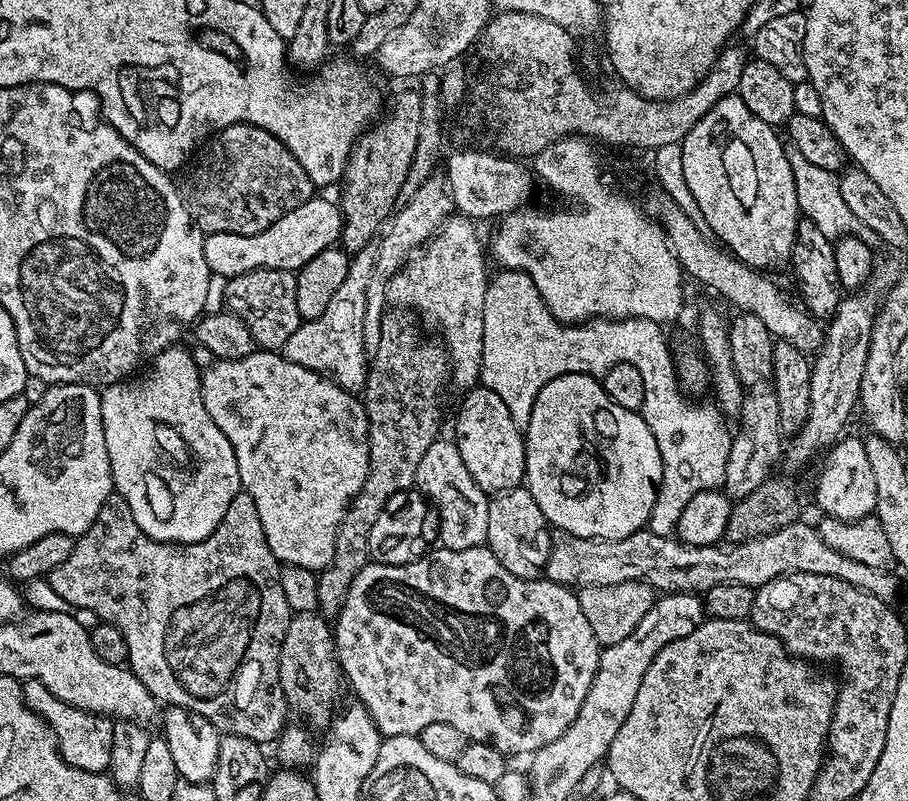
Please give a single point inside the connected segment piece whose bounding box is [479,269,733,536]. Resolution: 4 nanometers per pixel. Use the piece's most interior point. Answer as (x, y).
(524, 346)

